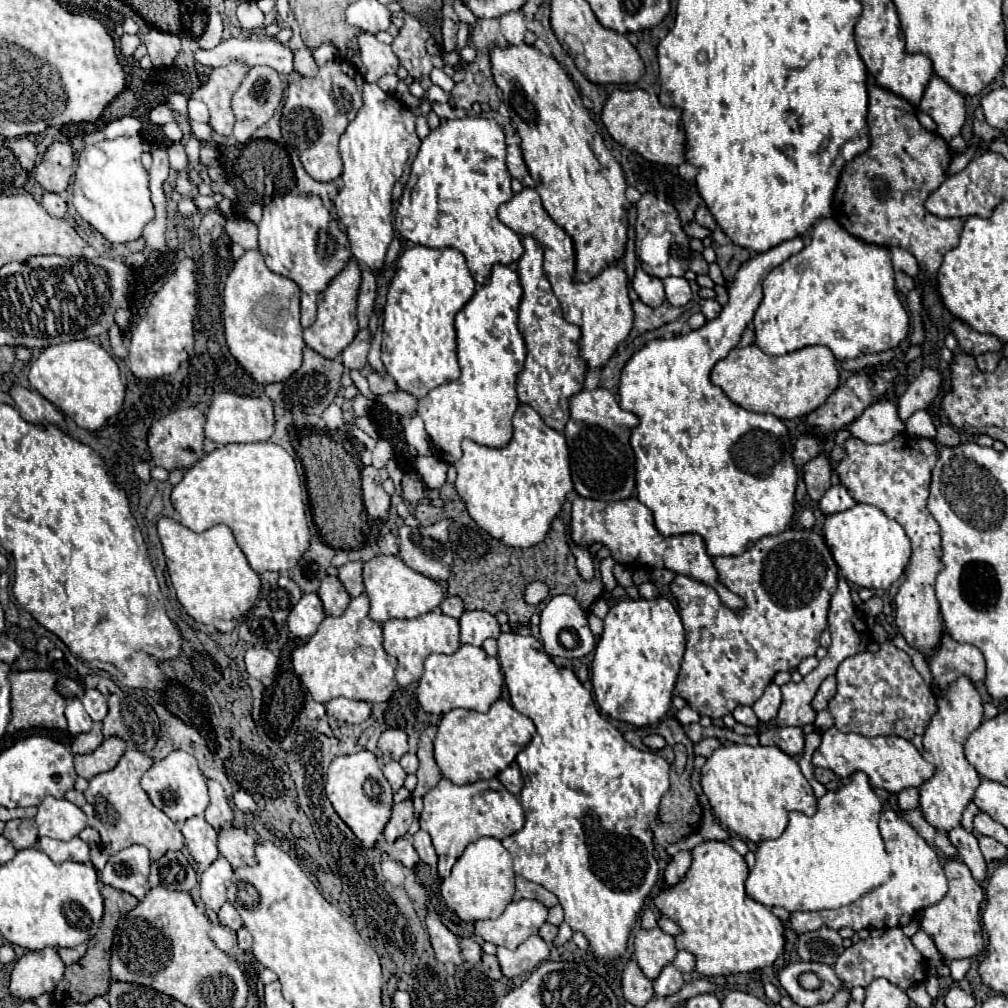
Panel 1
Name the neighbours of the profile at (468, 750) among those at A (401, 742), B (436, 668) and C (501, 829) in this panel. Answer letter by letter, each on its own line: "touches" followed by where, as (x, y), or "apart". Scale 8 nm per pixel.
A: apart
B: touches (470, 709)
C: touches (468, 782)

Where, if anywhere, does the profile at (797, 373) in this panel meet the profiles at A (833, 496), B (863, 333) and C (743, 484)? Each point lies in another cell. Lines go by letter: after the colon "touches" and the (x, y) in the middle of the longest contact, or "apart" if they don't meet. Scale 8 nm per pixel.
A: apart
B: touches (797, 349)
C: touches (729, 398)

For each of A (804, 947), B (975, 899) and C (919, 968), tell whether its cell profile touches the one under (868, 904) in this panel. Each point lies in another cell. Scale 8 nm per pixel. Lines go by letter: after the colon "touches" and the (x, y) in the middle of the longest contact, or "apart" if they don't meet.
A: touches (817, 929)
B: touches (945, 893)
C: touches (890, 928)

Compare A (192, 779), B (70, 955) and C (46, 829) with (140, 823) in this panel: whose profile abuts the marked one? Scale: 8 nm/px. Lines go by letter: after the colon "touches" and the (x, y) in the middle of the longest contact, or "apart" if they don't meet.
A: touches (151, 800)
B: apart
C: touches (86, 816)

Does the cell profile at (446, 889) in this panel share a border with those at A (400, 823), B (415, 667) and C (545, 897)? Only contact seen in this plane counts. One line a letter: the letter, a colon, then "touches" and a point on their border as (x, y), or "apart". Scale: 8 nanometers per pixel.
A: apart
B: apart
C: touches (514, 888)

